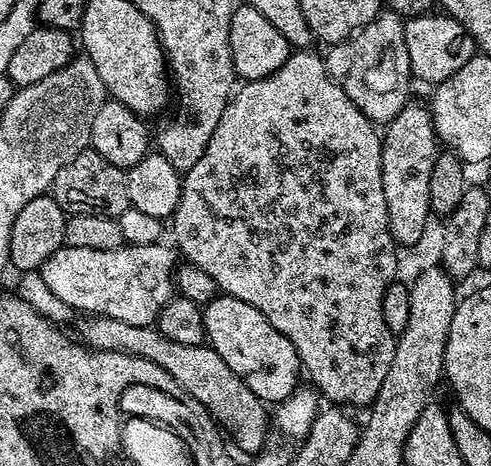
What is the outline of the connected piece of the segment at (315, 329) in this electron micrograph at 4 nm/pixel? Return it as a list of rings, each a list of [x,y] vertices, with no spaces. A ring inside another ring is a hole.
[[[296,50],[285,61],[281,68],[265,79],[244,82],[233,94],[231,102],[222,112],[222,117],[214,128],[213,135],[207,144],[201,159],[186,170],[183,177],[183,191],[175,216],[170,218],[169,229],[175,232],[174,244],[178,252],[183,253],[188,262],[213,278],[220,294],[241,299],[241,303],[249,303],[249,307],[257,307],[289,343],[299,356],[299,364],[311,376],[310,384],[324,398],[327,397],[332,406],[352,407],[351,405],[370,406],[375,400],[377,391],[381,391],[381,383],[385,383],[385,375],[389,375],[389,367],[393,363],[393,355],[397,344],[396,334],[385,327],[385,315],[381,315],[381,303],[392,281],[396,280],[399,269],[399,257],[395,254],[395,241],[403,245],[411,245],[423,237],[427,229],[427,220],[432,220],[429,203],[429,174],[433,172],[433,163],[441,152],[440,142],[435,135],[431,122],[431,110],[426,104],[409,103],[392,121],[387,122],[383,137],[383,147],[377,132],[378,128],[353,103],[343,88],[329,76],[326,62],[311,53],[312,50]]]

